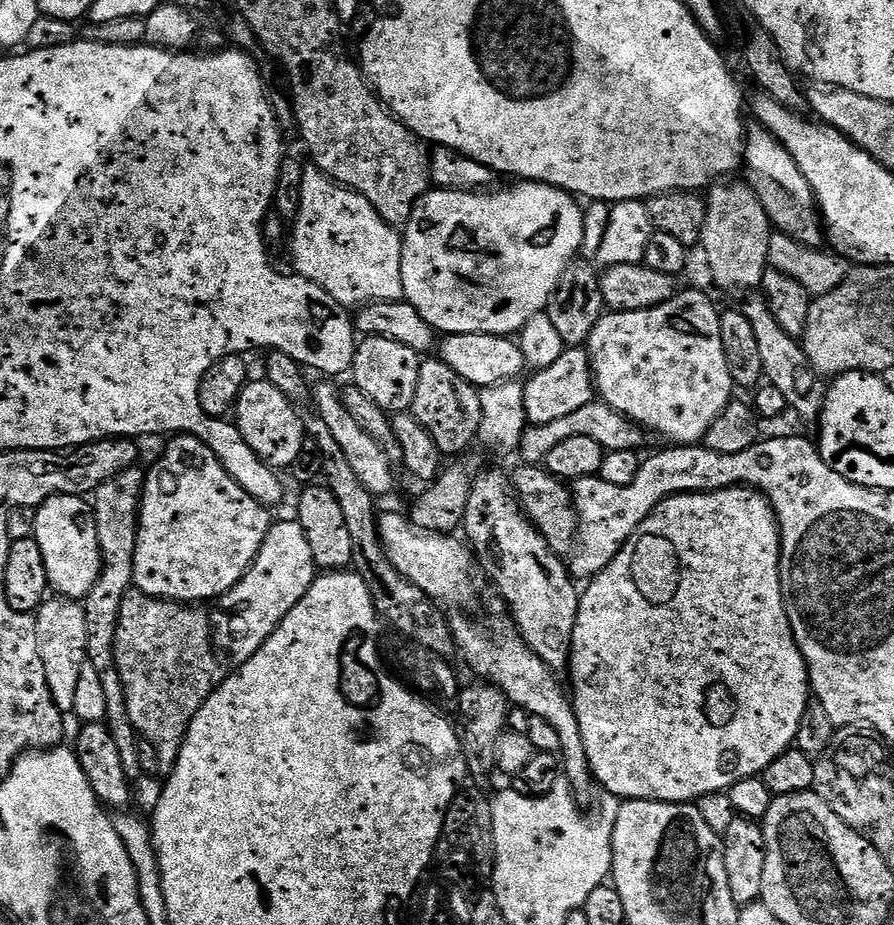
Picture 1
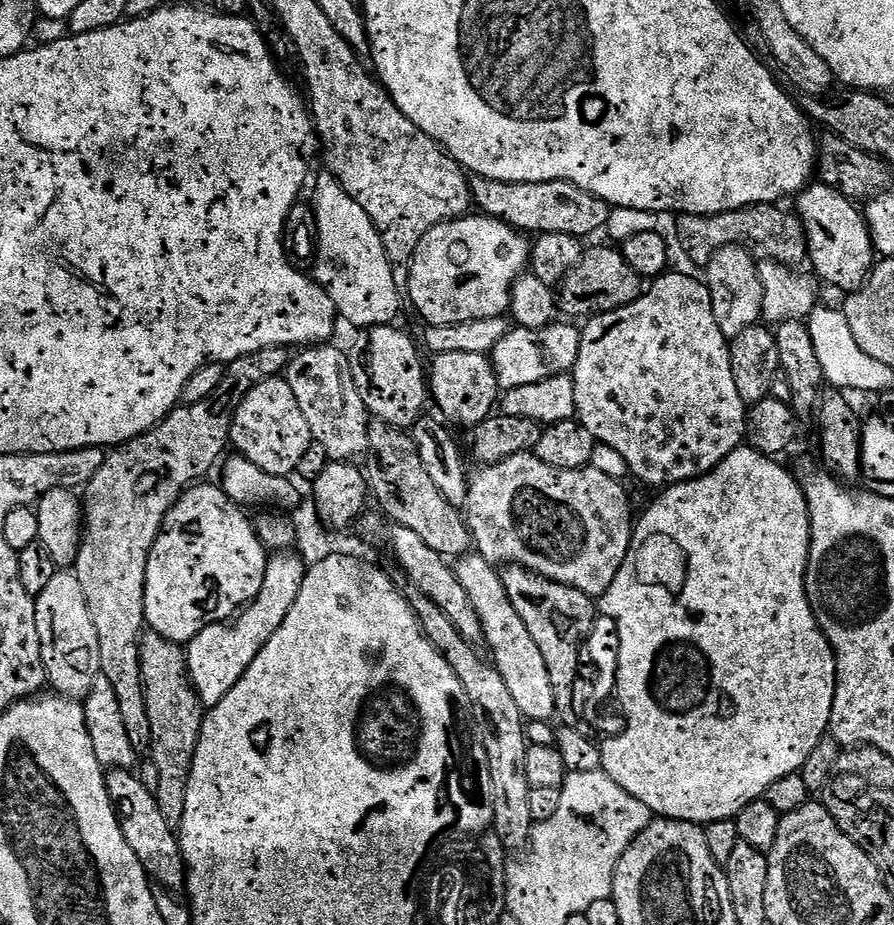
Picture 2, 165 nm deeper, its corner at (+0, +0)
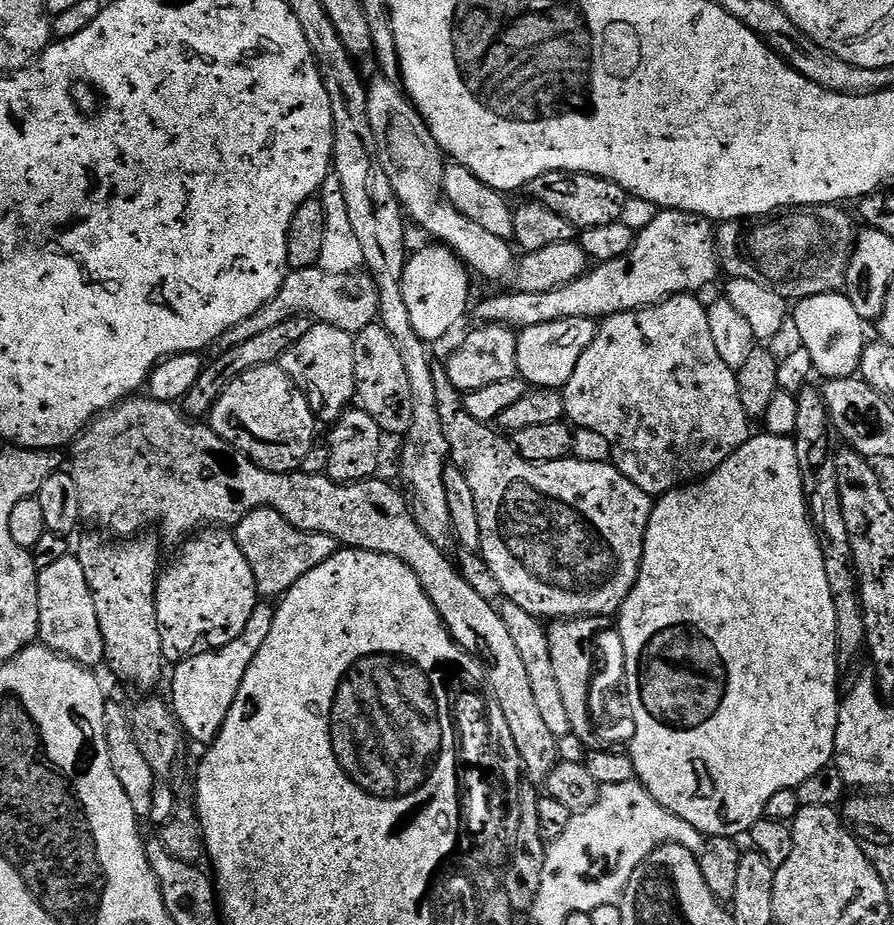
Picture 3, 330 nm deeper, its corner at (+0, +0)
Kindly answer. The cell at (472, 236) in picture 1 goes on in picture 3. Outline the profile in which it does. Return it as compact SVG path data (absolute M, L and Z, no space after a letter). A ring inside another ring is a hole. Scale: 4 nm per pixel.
M436 242L433 248L413 251L408 257L402 278L402 294L410 309L410 322L425 342L440 340L460 319L468 308L469 269L451 248Z

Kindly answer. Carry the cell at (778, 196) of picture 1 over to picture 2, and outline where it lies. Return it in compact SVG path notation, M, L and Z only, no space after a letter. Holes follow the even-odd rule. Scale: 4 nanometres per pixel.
M821 182L809 183L795 197L794 203L794 211L804 224L804 233L808 235L806 260L809 265L812 263L811 271L830 287L841 288L844 294L863 288L874 267L872 235L863 211L844 197L840 190Z

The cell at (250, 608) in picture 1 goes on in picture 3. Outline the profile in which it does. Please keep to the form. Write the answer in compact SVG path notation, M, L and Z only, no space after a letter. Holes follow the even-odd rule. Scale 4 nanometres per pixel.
M268 602L257 603L254 614L250 614L250 622L246 622L246 630L242 630L234 642L226 642L226 646L221 648L201 650L195 656L179 661L173 667L176 668L173 672L171 669L170 703L187 739L189 736L201 746L207 746L220 733L222 722L226 722L226 714L230 714L230 706L234 706L234 698L238 698L238 686L242 686L242 678L246 678L246 670L250 670L250 662L254 662L258 650L262 650L270 634L270 626L274 626L273 605Z

